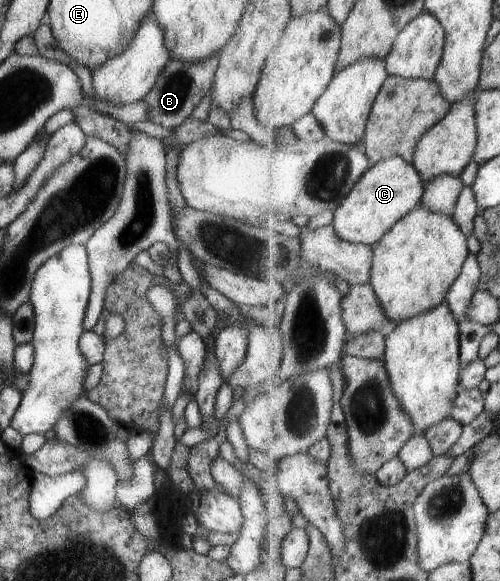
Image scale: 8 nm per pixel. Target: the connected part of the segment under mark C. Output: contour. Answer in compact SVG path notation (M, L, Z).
M401 156L373 165L360 178L346 200L333 212L336 234L346 242L374 246L405 216L421 205L425 191L420 173Z

